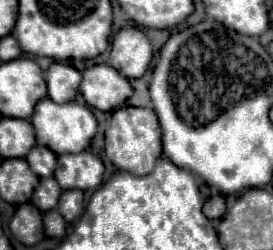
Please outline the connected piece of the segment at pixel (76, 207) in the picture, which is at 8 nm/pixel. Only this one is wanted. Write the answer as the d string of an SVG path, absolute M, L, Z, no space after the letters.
M65 190L59 198L57 210L63 214L67 222L73 222L83 210L83 192L81 190Z

